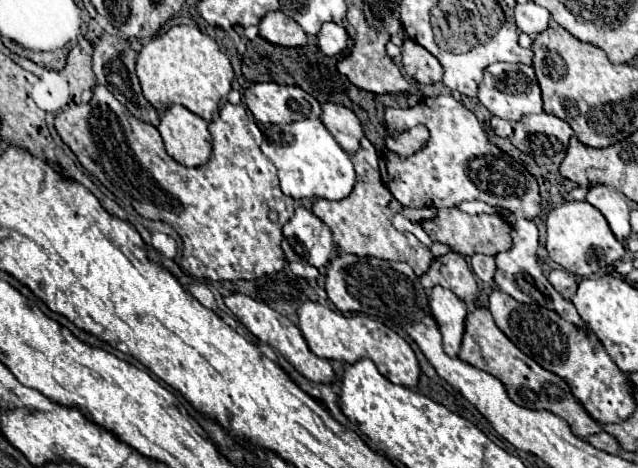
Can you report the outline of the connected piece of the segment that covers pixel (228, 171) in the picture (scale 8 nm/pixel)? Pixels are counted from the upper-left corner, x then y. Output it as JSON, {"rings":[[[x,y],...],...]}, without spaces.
{"rings":[[[97,85],[89,103],[73,105],[55,117],[55,129],[63,143],[75,153],[79,163],[93,173],[117,199],[129,203],[141,217],[151,221],[163,221],[171,225],[183,241],[181,267],[207,281],[239,281],[239,279],[259,279],[283,269],[285,253],[281,249],[281,227],[291,219],[293,209],[299,201],[283,195],[279,189],[277,167],[261,151],[261,131],[255,119],[243,105],[225,103],[219,111],[219,119],[209,123],[209,133],[213,139],[211,159],[201,167],[185,167],[167,155],[159,131],[141,123],[137,117],[129,115],[129,109],[115,99],[115,95]]]}

